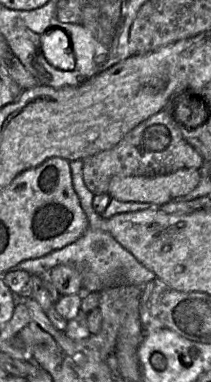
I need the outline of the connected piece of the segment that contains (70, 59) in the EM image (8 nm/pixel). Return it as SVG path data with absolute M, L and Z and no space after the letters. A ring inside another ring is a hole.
M61 29L47 31L41 37L41 49L47 61L55 68L73 70L75 56L67 33Z

